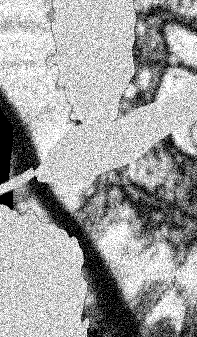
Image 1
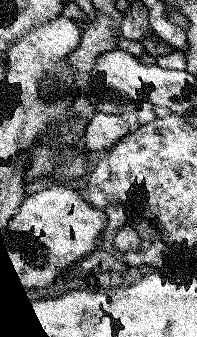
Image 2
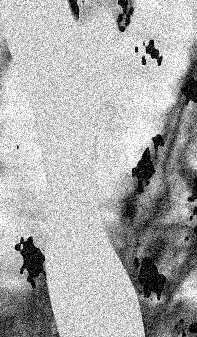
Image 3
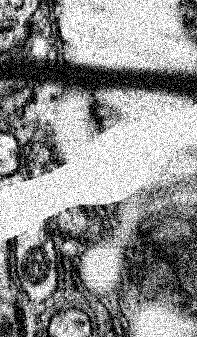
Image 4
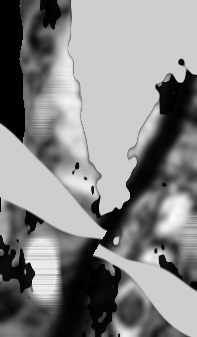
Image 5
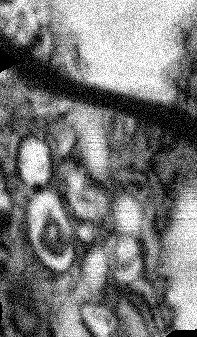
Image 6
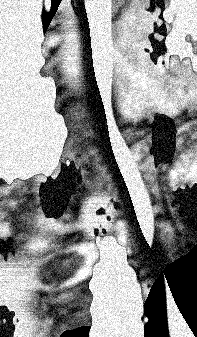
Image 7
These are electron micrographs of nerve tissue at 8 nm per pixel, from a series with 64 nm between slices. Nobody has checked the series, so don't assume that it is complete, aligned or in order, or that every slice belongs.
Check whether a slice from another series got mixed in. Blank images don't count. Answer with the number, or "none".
2

